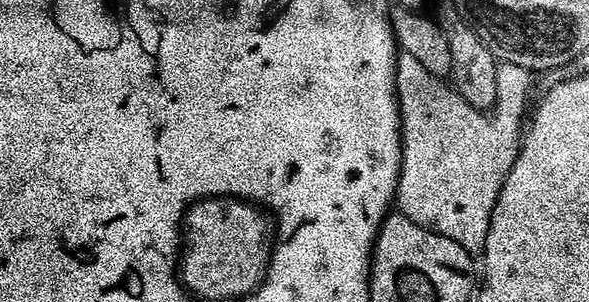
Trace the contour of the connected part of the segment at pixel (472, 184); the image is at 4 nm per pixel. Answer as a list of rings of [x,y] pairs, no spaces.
[[[403,52],[397,53],[396,101],[400,103],[400,147],[402,148],[402,160],[400,161],[400,179],[396,185],[394,202],[398,207],[399,213],[404,214],[410,220],[414,220],[414,224],[418,224],[422,228],[433,230],[442,236],[446,236],[450,240],[454,240],[454,244],[462,244],[462,248],[466,248],[469,254],[476,256],[483,251],[484,245],[486,244],[486,232],[490,228],[490,216],[494,212],[494,204],[498,200],[498,196],[502,192],[502,184],[506,180],[506,176],[514,164],[516,151],[520,148],[522,141],[522,126],[520,130],[520,120],[524,114],[524,97],[527,96],[528,89],[532,86],[534,74],[533,71],[522,68],[518,64],[506,62],[497,65],[496,102],[493,104],[490,112],[474,108],[469,102],[462,100],[462,96],[459,92],[452,89],[447,81],[439,82],[435,77],[439,78],[429,67],[418,64],[418,60],[414,60],[414,56],[410,56]]]

